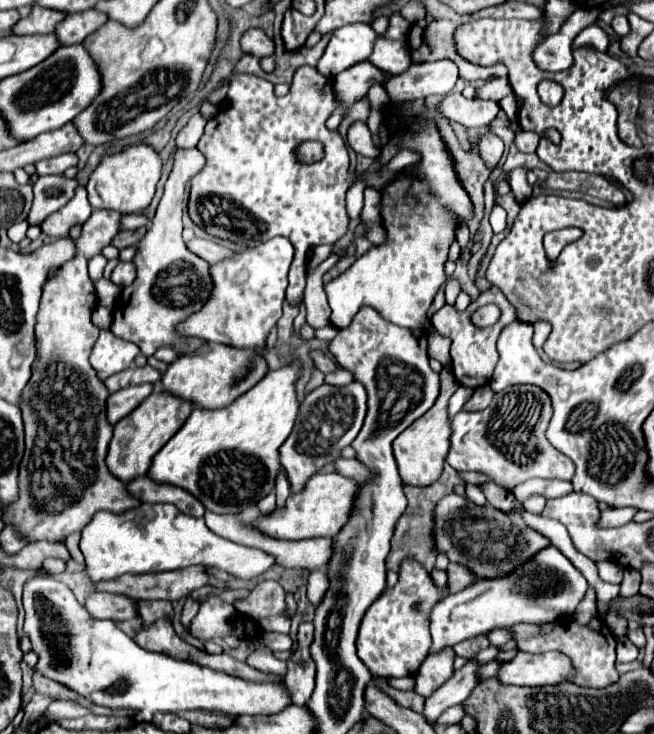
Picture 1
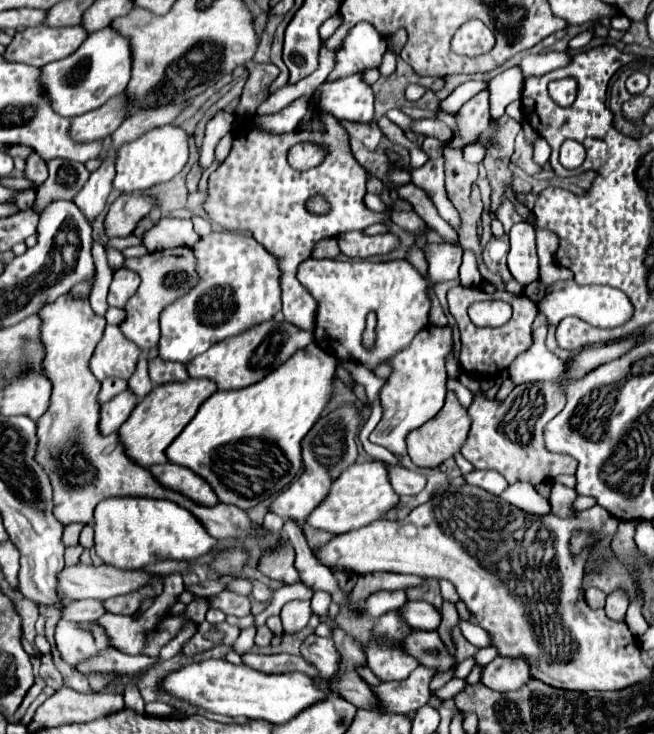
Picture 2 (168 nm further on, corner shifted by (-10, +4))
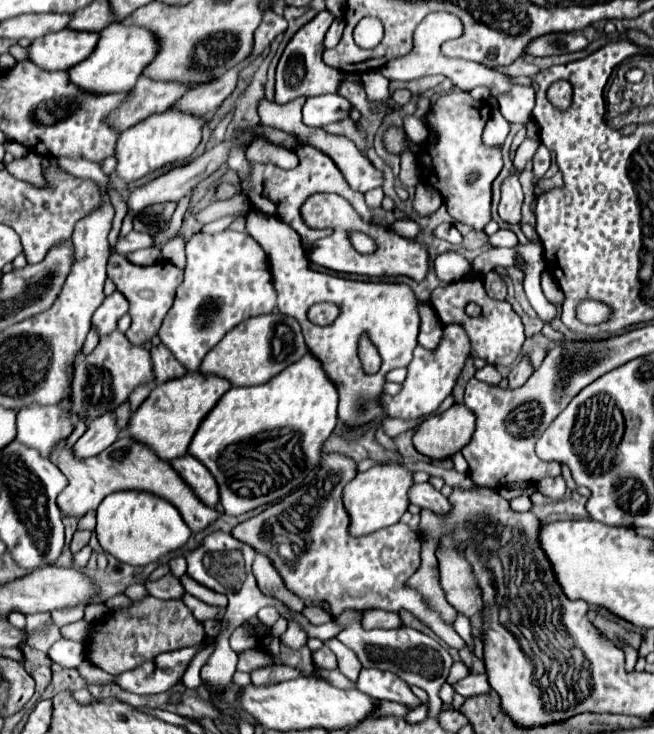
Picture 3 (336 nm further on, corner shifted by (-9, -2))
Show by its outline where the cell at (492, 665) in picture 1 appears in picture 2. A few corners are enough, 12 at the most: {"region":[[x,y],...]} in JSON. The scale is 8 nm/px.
{"region":[[453,678],[434,694],[448,700],[461,692],[465,679]]}

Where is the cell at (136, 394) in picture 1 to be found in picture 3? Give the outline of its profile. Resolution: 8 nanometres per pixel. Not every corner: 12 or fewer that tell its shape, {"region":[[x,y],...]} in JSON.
{"region":[[109,414],[73,446],[79,460],[97,456],[119,436],[117,422]]}

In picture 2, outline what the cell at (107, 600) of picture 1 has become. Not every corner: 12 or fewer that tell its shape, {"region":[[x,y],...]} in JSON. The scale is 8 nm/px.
{"region":[[96,598],[64,606],[64,618],[92,622],[106,614]]}

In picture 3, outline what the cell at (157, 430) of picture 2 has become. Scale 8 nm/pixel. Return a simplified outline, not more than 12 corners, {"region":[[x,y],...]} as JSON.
{"region":[[203,372],[157,384],[129,436],[183,456],[231,384]]}

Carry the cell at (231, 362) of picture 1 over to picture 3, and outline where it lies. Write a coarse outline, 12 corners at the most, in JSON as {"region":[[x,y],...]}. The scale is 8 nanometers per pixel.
{"region":[[281,312],[235,326],[199,370],[257,386],[309,350]]}

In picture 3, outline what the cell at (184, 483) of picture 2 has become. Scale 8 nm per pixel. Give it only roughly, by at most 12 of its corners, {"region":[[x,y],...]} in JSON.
{"region":[[195,456],[171,460],[207,506],[219,502],[217,482]]}

